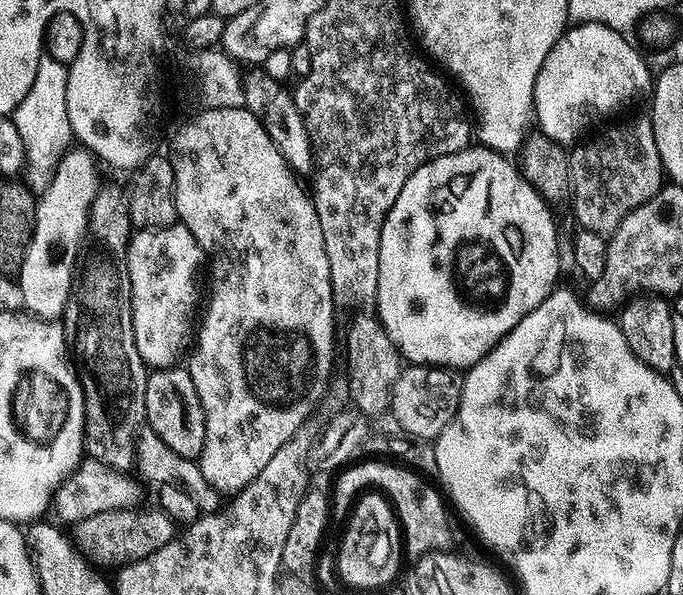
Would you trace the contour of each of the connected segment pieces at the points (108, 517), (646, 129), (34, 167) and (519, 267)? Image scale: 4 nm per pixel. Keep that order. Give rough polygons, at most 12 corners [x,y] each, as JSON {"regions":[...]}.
{"regions":[[[115,508],[71,525],[89,564],[119,570],[177,535],[159,510]],[[644,114],[577,143],[570,205],[609,238],[666,173]],[[49,55],[13,112],[25,183],[49,188],[74,137],[68,68]],[[507,155],[428,160],[382,226],[375,315],[467,370],[557,287]]]}

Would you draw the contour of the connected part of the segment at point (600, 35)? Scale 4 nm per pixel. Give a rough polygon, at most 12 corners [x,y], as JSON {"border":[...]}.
{"border":[[576,24],[546,54],[532,107],[575,145],[653,87],[623,31]]}

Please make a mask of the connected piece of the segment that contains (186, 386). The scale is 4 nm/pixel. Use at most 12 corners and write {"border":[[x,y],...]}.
{"border":[[187,367],[153,371],[147,427],[196,460],[206,418]]}

